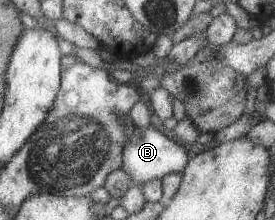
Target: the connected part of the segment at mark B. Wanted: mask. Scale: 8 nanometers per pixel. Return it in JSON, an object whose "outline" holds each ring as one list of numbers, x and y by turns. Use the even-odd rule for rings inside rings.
{"outline":[[133,125,129,139,125,141,123,151,121,151,121,169,129,177,130,185,138,185,153,179,161,180,161,177,169,173,182,173,188,163,187,159,189,157,185,149,173,139,165,137,163,133,151,126,140,128]]}

